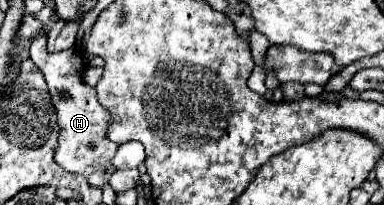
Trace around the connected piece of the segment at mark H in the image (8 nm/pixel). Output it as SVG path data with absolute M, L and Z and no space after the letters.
M35 36L29 48L29 56L35 62L35 66L43 72L49 94L53 100L53 106L57 110L57 124L59 124L59 148L55 154L55 160L69 172L81 174L87 178L89 184L95 188L101 188L109 182L111 172L115 168L111 166L111 158L115 156L117 146L107 142L107 112L103 114L103 106L95 100L95 88L85 84L83 72L83 50L75 44L61 52L47 52L47 36Z

